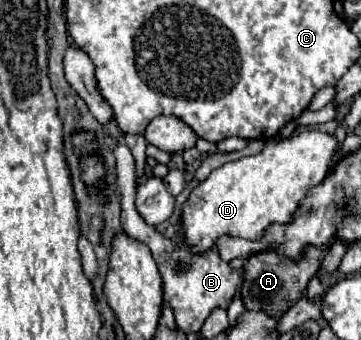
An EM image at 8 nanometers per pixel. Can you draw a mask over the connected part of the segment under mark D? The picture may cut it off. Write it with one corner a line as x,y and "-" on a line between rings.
302,131
282,141
266,141
262,153
242,157
212,171
206,181
192,189
188,201
180,209
180,227
184,243
192,255
204,255
214,249
222,235
260,241
268,227
286,225
308,191
324,181
328,163
338,143
332,135
320,131

